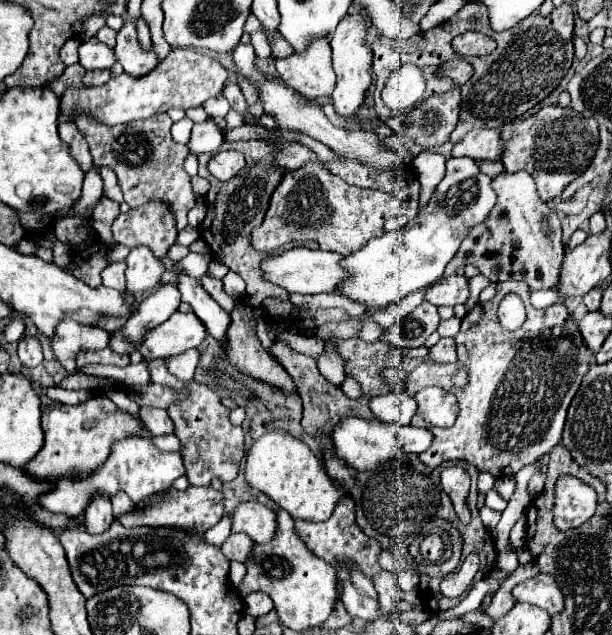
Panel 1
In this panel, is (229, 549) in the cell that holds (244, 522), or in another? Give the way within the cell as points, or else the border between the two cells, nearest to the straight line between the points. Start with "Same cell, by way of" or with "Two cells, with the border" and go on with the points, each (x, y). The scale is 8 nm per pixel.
Two cells, with the border (232, 533), (245, 533), (247, 534), (247, 536), (249, 536), (249, 538), (251, 538), (251, 540), (253, 540), (254, 544)

